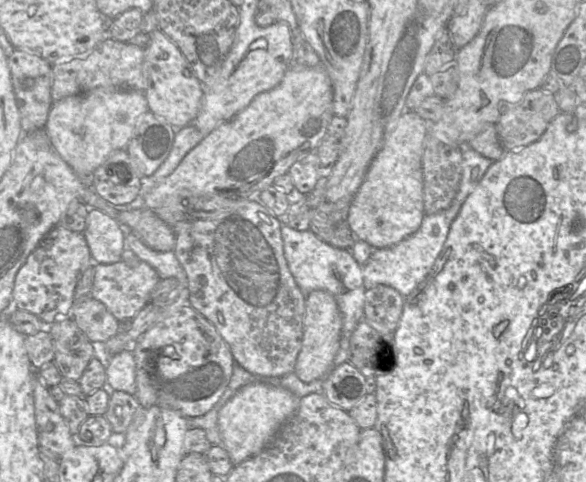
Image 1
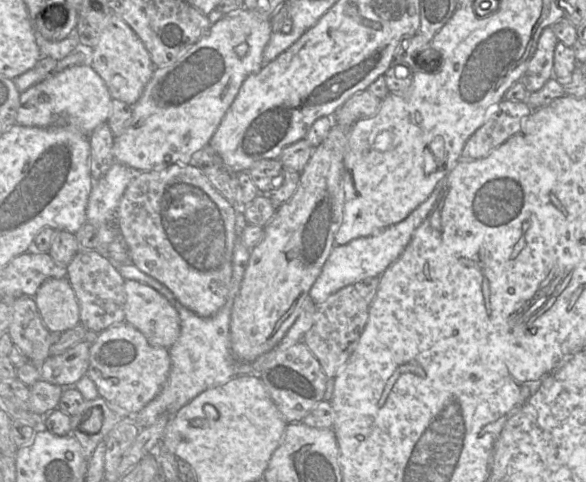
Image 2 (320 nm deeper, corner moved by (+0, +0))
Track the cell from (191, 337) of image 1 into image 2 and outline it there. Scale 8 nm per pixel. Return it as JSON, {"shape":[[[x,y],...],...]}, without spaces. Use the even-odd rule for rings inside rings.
{"shape":[[[123,322],[98,335],[89,350],[86,376],[95,384],[99,397],[125,410],[129,418],[140,412],[163,389],[171,370],[169,349],[154,347],[135,327]]]}

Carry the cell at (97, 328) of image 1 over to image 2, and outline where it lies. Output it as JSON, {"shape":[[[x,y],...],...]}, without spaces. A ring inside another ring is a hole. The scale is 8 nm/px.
{"shape":[[[67,278],[47,279],[33,298],[52,334],[61,334],[80,324],[79,305]]]}

